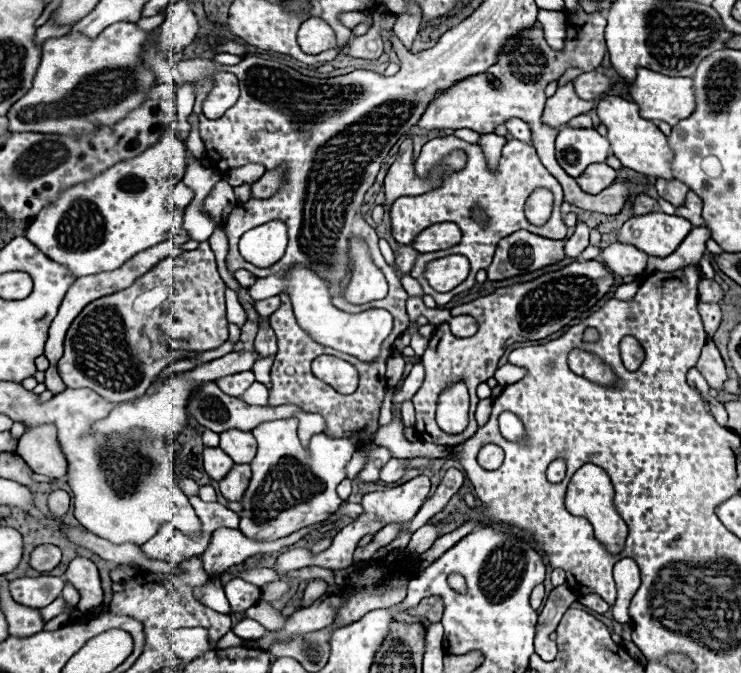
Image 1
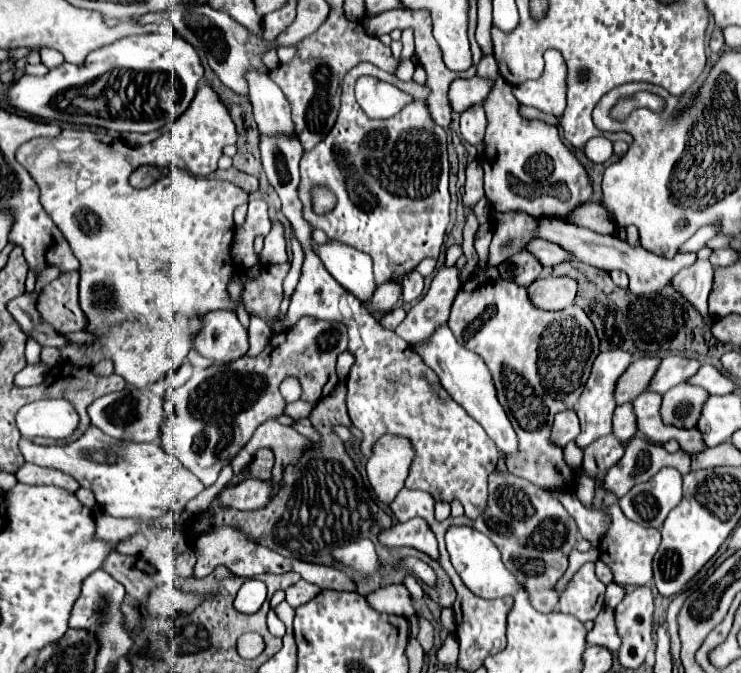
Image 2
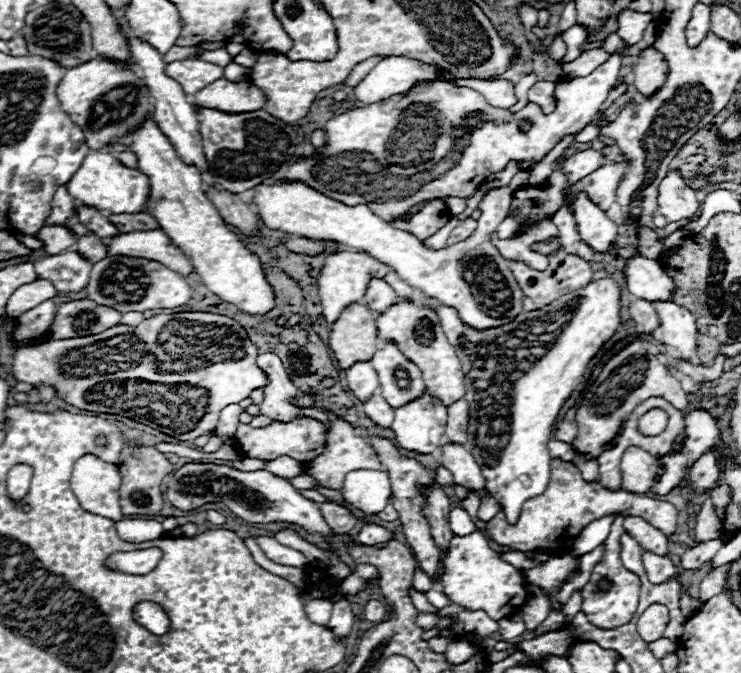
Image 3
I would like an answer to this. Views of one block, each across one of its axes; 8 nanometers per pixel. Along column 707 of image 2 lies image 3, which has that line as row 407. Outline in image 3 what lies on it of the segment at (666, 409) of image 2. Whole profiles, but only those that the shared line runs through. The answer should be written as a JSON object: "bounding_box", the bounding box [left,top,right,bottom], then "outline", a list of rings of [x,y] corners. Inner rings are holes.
{"bounding_box":[370,344,426,410],"outline":[[[384,344],[370,360],[372,368],[380,378],[380,396],[396,410],[416,398],[426,390],[420,370],[404,358],[396,344]]]}

